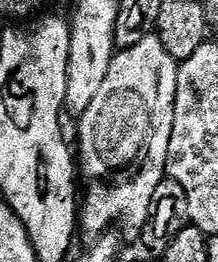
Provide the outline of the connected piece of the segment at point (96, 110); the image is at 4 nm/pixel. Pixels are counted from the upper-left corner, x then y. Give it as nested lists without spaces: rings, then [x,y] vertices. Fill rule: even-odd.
[[[152,36],[141,40],[141,44],[128,50],[119,50],[114,60],[109,64],[109,72],[105,75],[105,80],[101,84],[97,96],[89,103],[89,108],[85,108],[83,114],[78,115],[79,122],[79,150],[77,146],[77,170],[81,175],[81,205],[77,210],[77,222],[88,234],[88,239],[94,240],[108,233],[115,225],[124,235],[138,239],[145,228],[145,220],[149,216],[149,204],[153,204],[153,192],[157,192],[157,184],[161,184],[167,173],[167,157],[169,156],[169,136],[173,136],[173,112],[175,111],[175,97],[177,96],[177,72],[179,63],[161,44],[158,36]]]

